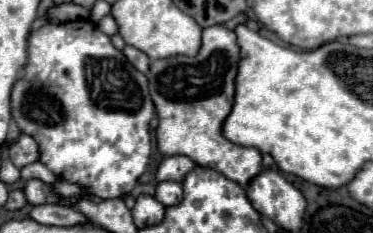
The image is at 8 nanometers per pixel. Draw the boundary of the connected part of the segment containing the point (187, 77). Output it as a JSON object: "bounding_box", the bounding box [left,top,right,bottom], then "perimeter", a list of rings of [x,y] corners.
{"bounding_box":[147,25,261,187],"perimeter":[[[215,25],[215,27],[203,29],[199,55],[195,55],[195,57],[177,55],[177,57],[167,57],[167,59],[153,59],[151,67],[147,71],[147,79],[149,79],[151,99],[155,103],[155,111],[159,117],[159,127],[157,127],[159,153],[161,155],[187,155],[197,165],[211,167],[211,169],[223,173],[227,179],[245,187],[261,171],[261,153],[253,147],[235,145],[235,143],[227,141],[221,133],[221,123],[229,115],[231,105],[233,105],[237,63],[239,63],[239,47],[235,43],[235,33],[231,29]]]}

